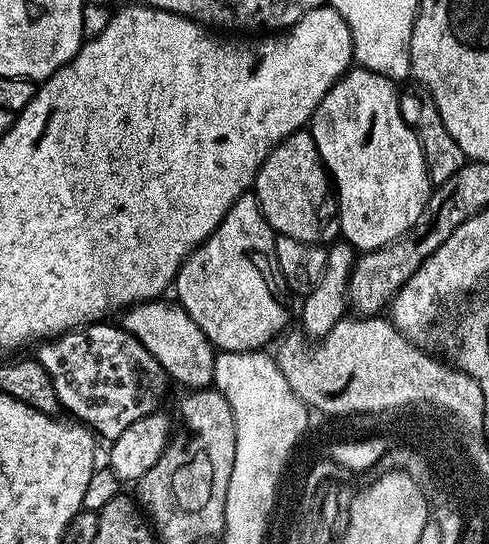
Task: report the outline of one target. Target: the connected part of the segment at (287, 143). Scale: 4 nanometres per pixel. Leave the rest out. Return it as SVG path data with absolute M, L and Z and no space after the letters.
M300 130L289 134L268 154L255 176L253 194L259 200L259 211L267 219L267 225L280 236L297 238L297 242L327 246L340 235L339 205L333 191L333 181L310 131Z

